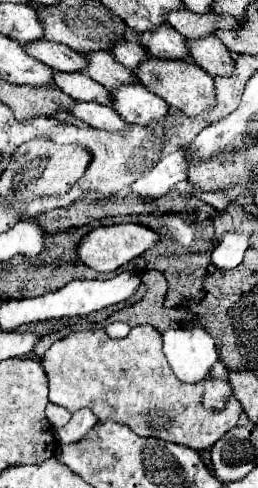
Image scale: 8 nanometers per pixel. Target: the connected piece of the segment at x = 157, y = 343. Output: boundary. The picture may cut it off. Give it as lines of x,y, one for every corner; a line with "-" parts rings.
146,324
134,326
122,340
108,338
104,330
72,332
54,342
40,364
50,380
50,402
70,412
90,408
98,420
114,420
130,426
138,436
176,442
196,452
210,448
234,428
242,412
236,398
230,398
222,412
206,410
200,402
204,380
198,384
180,382
166,362
160,332

